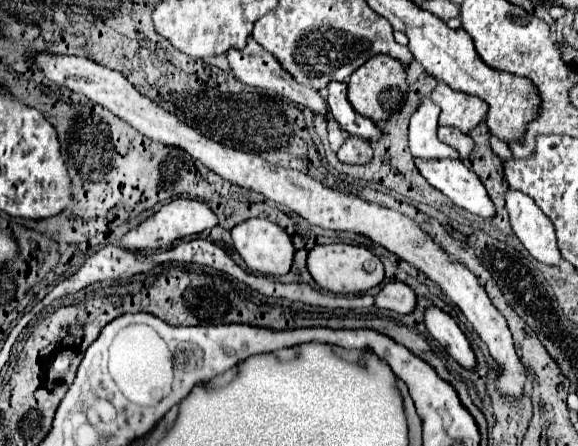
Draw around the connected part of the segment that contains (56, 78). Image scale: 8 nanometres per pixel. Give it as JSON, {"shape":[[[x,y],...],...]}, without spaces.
{"shape":[[[40,53],[40,55],[36,55],[34,65],[38,65],[44,71],[44,75],[48,79],[52,79],[54,83],[64,85],[64,87],[68,87],[68,89],[72,89],[76,93],[86,95],[94,103],[106,107],[116,117],[120,117],[126,123],[130,123],[132,127],[136,127],[148,139],[188,151],[192,155],[192,159],[204,163],[208,169],[212,169],[222,179],[226,179],[226,181],[230,181],[234,185],[240,185],[244,189],[256,191],[256,193],[264,195],[266,199],[270,199],[274,203],[286,205],[288,209],[292,209],[300,217],[304,217],[308,223],[318,225],[322,229],[360,233],[360,235],[368,237],[370,241],[382,245],[390,253],[398,255],[402,261],[408,261],[412,267],[424,271],[426,277],[430,277],[434,283],[438,283],[442,293],[464,313],[464,317],[476,329],[480,339],[488,345],[490,355],[504,369],[502,375],[498,377],[498,389],[502,391],[504,399],[510,401],[510,403],[520,399],[522,391],[526,389],[526,375],[524,375],[524,367],[522,367],[522,363],[520,363],[520,359],[518,359],[518,355],[514,351],[512,335],[510,335],[506,319],[492,305],[492,301],[488,299],[488,295],[486,295],[484,287],[480,285],[478,277],[470,269],[466,269],[460,261],[450,259],[448,253],[442,251],[442,247],[414,219],[402,215],[400,211],[380,207],[380,205],[374,205],[374,203],[366,203],[366,201],[362,201],[362,199],[358,199],[354,195],[330,189],[330,187],[322,185],[320,181],[312,179],[310,175],[306,175],[302,171],[276,167],[276,165],[264,161],[256,153],[246,153],[246,151],[238,151],[238,149],[226,147],[222,143],[216,143],[216,141],[200,135],[200,131],[196,131],[196,129],[188,127],[186,123],[182,123],[174,113],[168,113],[158,103],[154,103],[152,99],[142,95],[138,89],[134,89],[134,85],[122,73],[118,73],[114,69],[108,69],[104,65],[98,65],[92,59]]]}

